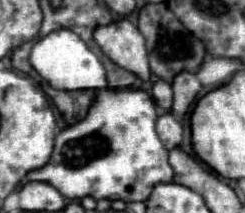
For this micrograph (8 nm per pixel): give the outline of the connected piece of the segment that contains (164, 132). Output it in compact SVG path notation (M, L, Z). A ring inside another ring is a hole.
M171 113L161 115L161 117L155 121L155 129L157 129L157 135L159 135L159 139L163 141L163 145L165 145L167 151L175 149L175 147L181 143L183 129L181 129L179 121L173 119Z

